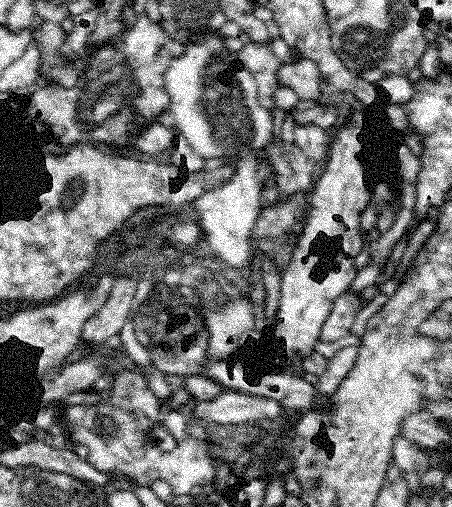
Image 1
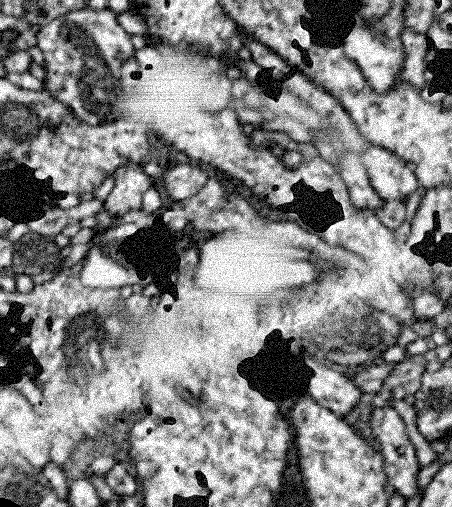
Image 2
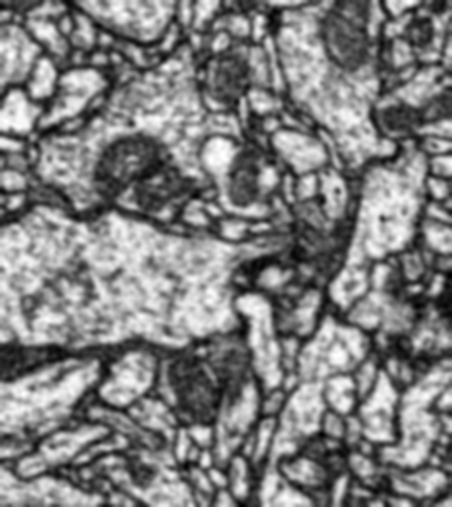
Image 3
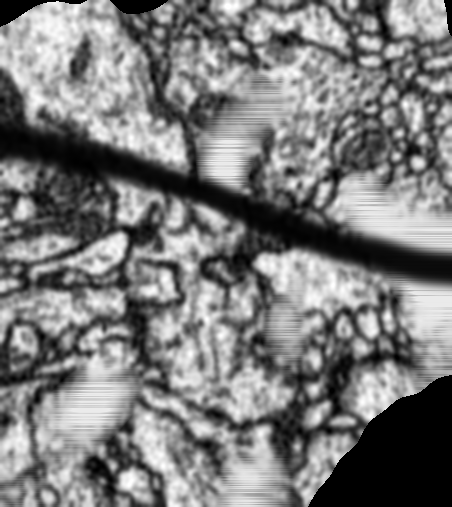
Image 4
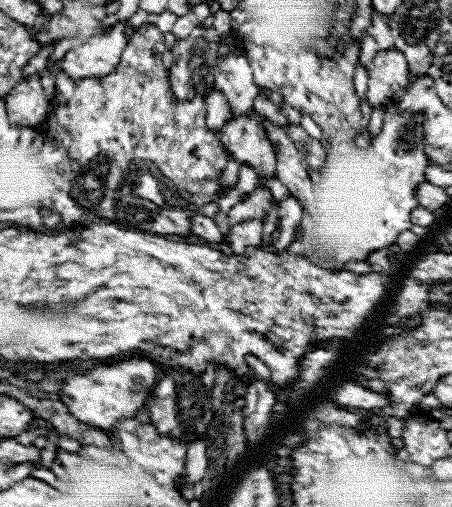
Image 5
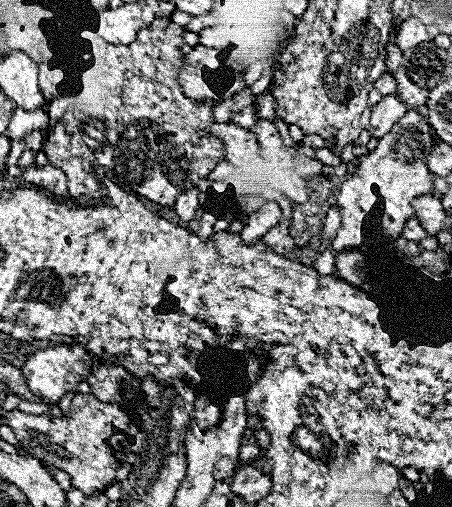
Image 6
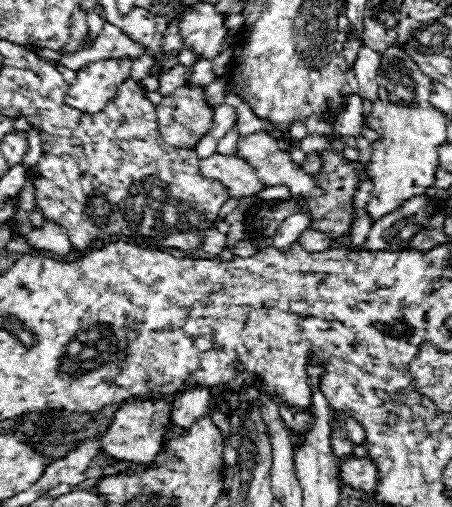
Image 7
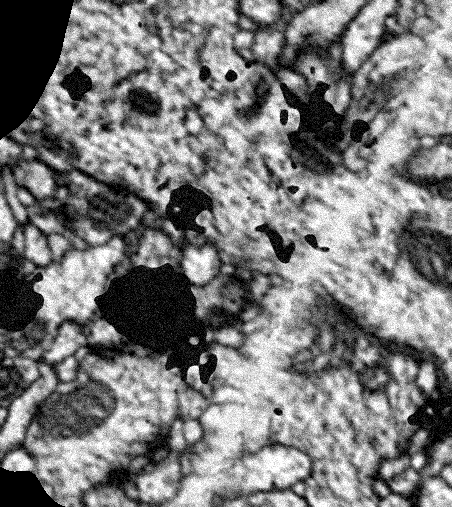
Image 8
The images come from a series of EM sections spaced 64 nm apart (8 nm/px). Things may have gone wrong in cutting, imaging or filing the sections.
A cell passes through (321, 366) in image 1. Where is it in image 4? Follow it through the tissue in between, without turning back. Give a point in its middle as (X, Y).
(64, 345)

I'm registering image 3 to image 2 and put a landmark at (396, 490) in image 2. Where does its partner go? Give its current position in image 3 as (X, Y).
(30, 444)

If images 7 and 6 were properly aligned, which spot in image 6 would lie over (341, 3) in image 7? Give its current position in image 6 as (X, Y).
(377, 55)

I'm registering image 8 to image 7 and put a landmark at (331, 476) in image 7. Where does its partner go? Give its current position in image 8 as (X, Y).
(299, 23)

